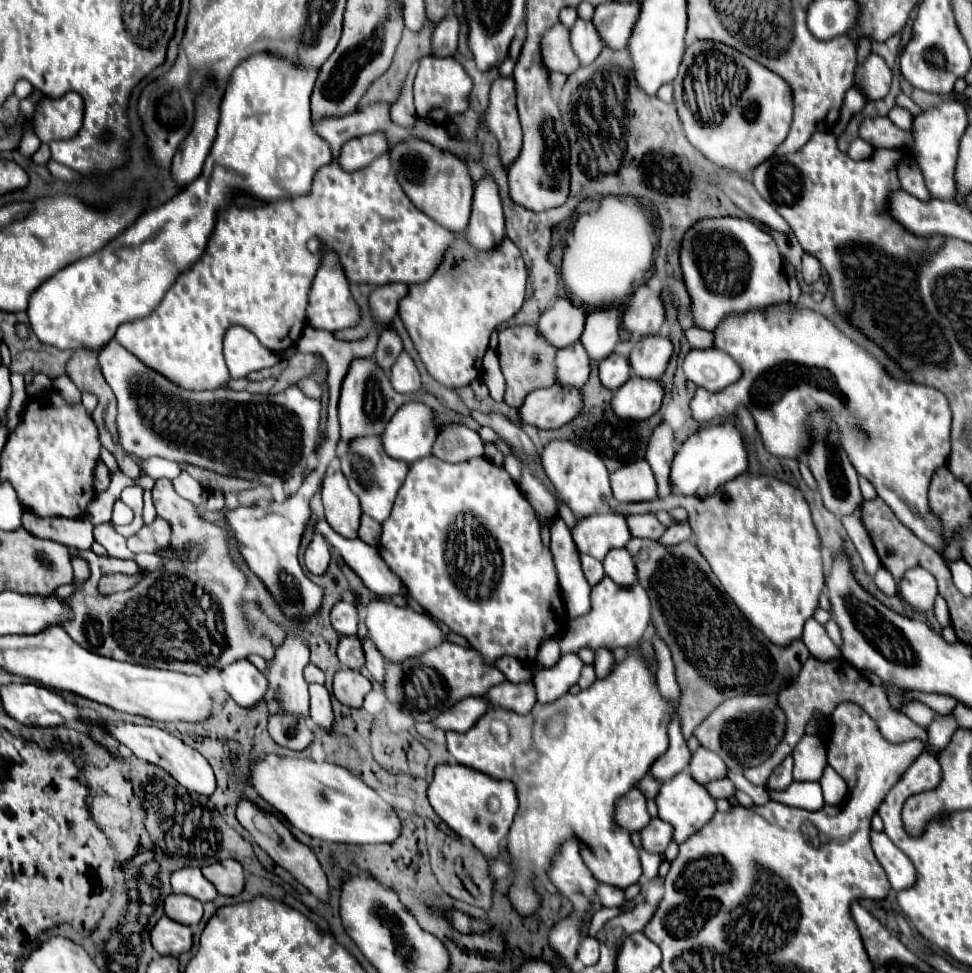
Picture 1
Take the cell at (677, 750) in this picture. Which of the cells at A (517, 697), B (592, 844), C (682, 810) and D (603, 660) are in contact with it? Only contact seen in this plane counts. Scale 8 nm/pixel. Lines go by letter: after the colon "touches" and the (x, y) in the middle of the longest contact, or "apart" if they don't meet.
A: apart
B: touches (668, 742)
C: touches (675, 775)
D: apart

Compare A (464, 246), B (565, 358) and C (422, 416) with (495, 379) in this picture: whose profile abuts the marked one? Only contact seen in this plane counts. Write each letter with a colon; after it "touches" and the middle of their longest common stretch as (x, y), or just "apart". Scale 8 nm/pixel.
A: touches (482, 362)
B: apart
C: apart

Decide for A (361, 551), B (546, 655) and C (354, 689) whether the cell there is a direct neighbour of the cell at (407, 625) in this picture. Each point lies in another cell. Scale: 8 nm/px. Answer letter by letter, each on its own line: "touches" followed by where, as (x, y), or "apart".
A: touches (385, 596)
B: apart
C: apart

